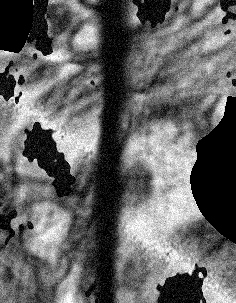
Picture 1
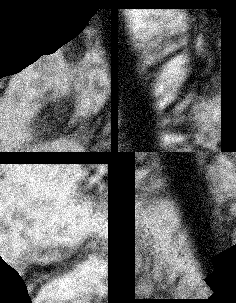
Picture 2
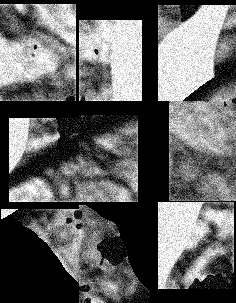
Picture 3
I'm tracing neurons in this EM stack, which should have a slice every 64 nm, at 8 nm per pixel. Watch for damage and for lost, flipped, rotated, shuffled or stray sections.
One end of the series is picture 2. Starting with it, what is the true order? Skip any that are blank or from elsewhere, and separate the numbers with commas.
2, 1, 3

